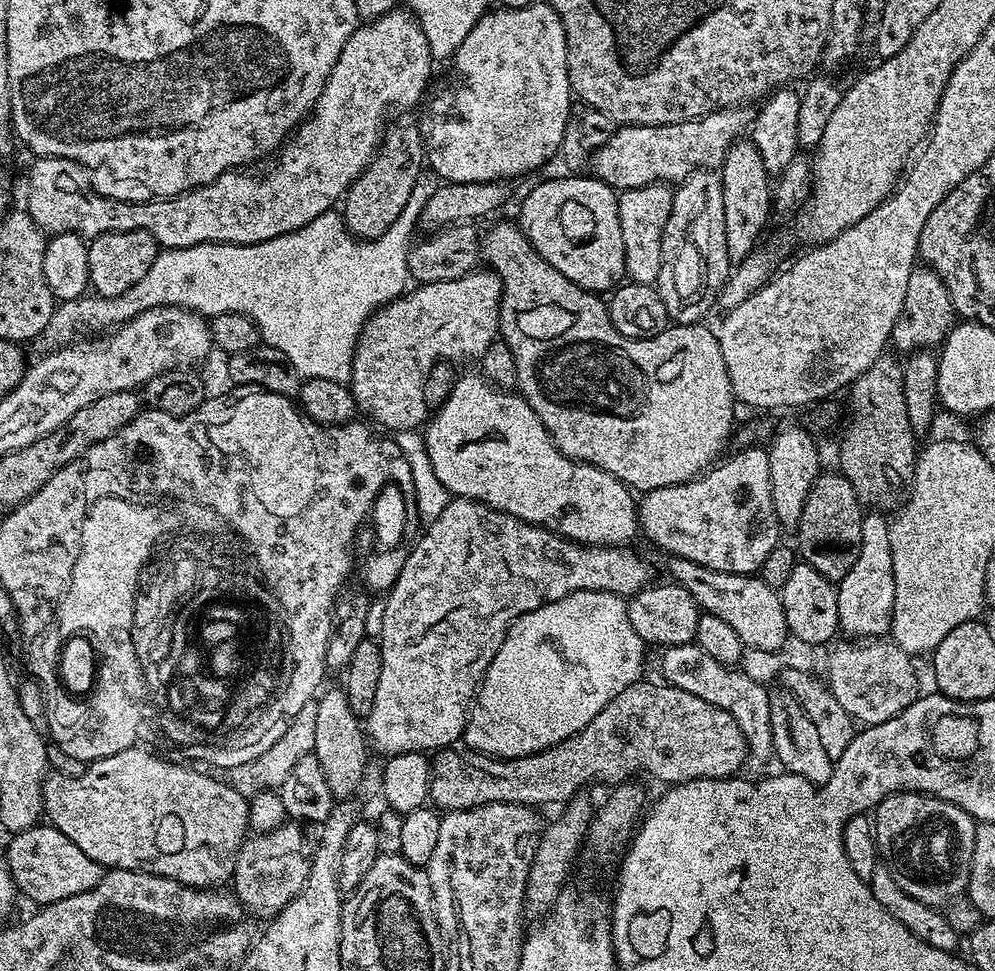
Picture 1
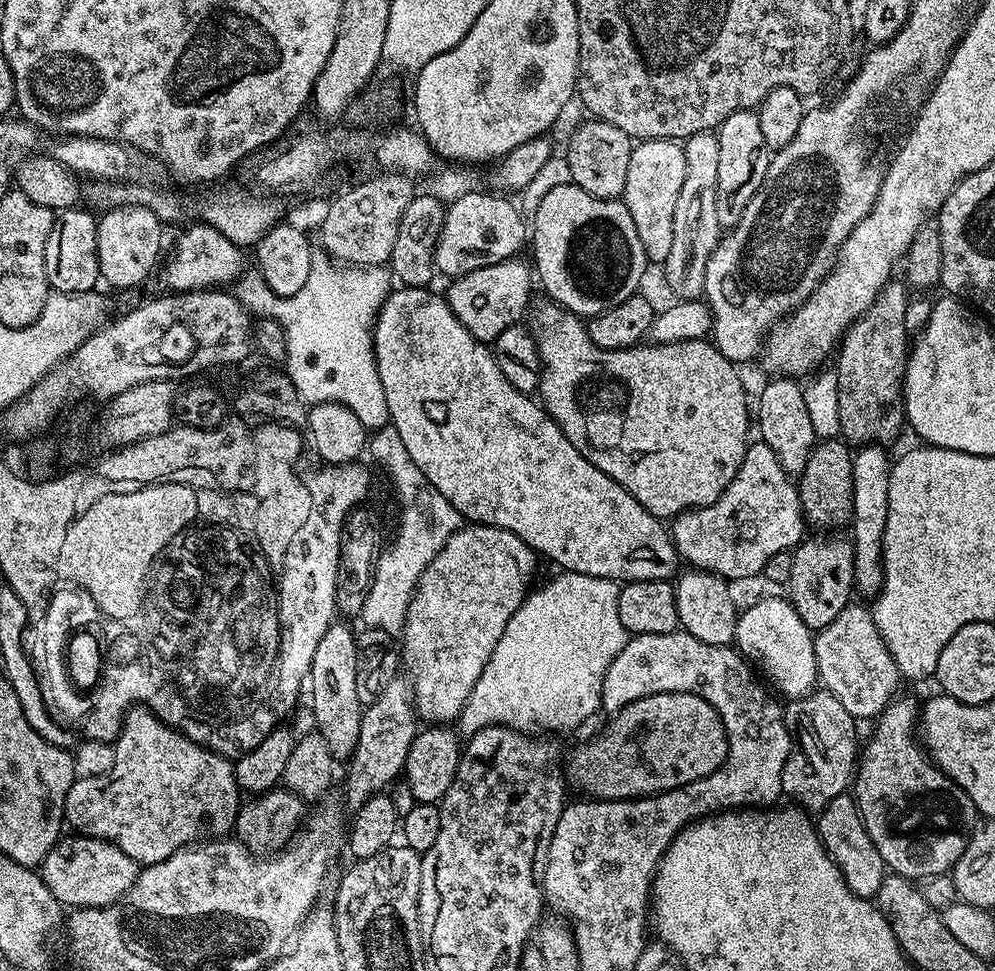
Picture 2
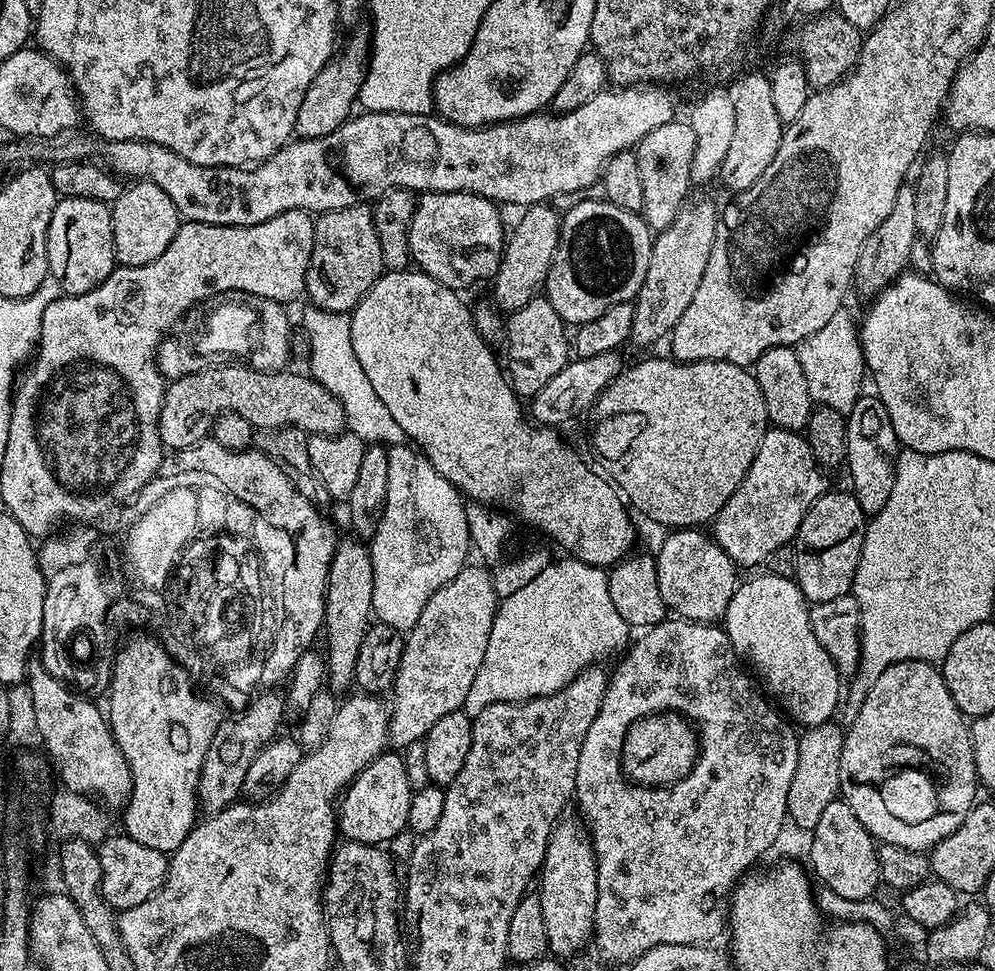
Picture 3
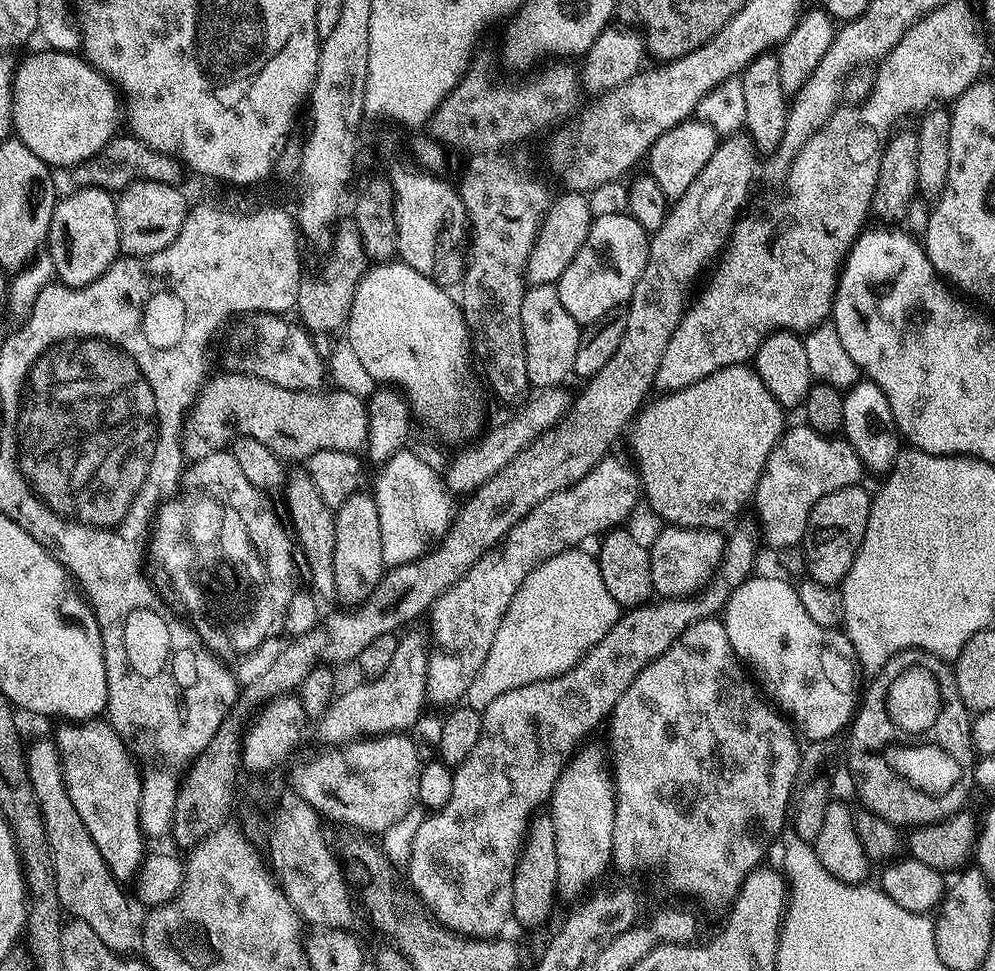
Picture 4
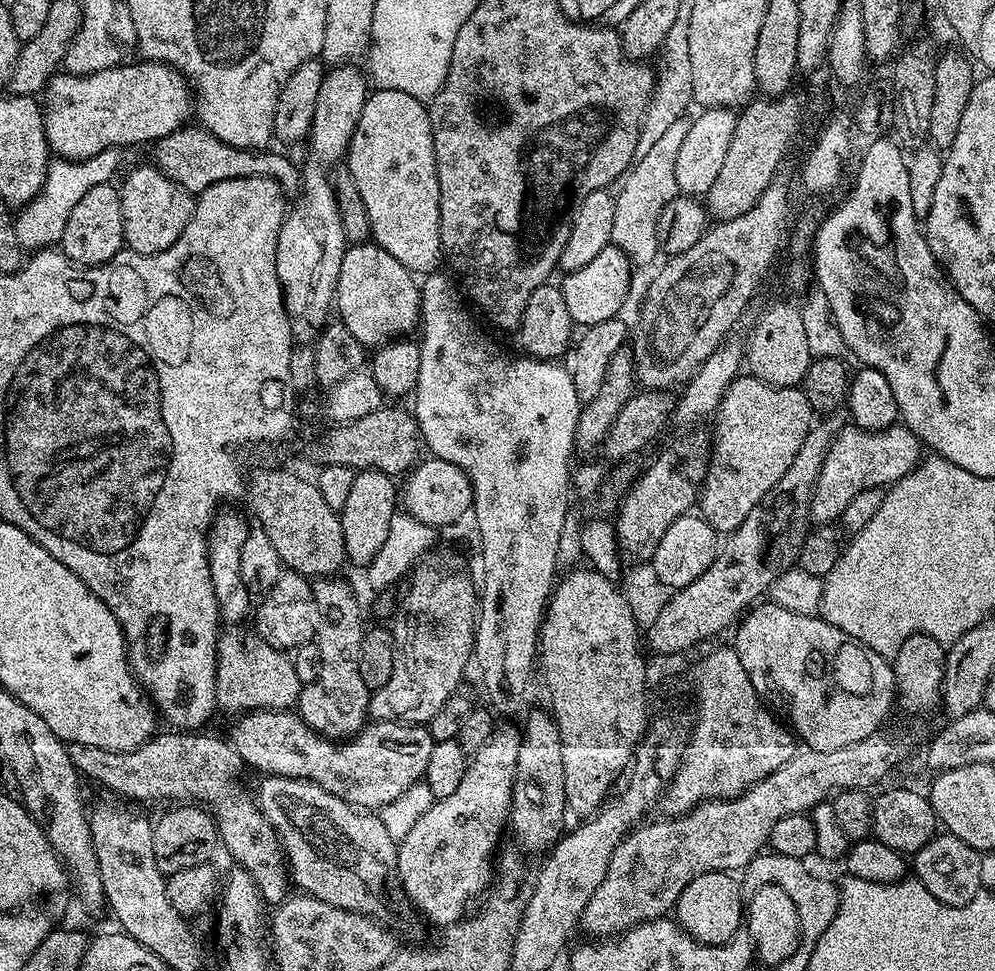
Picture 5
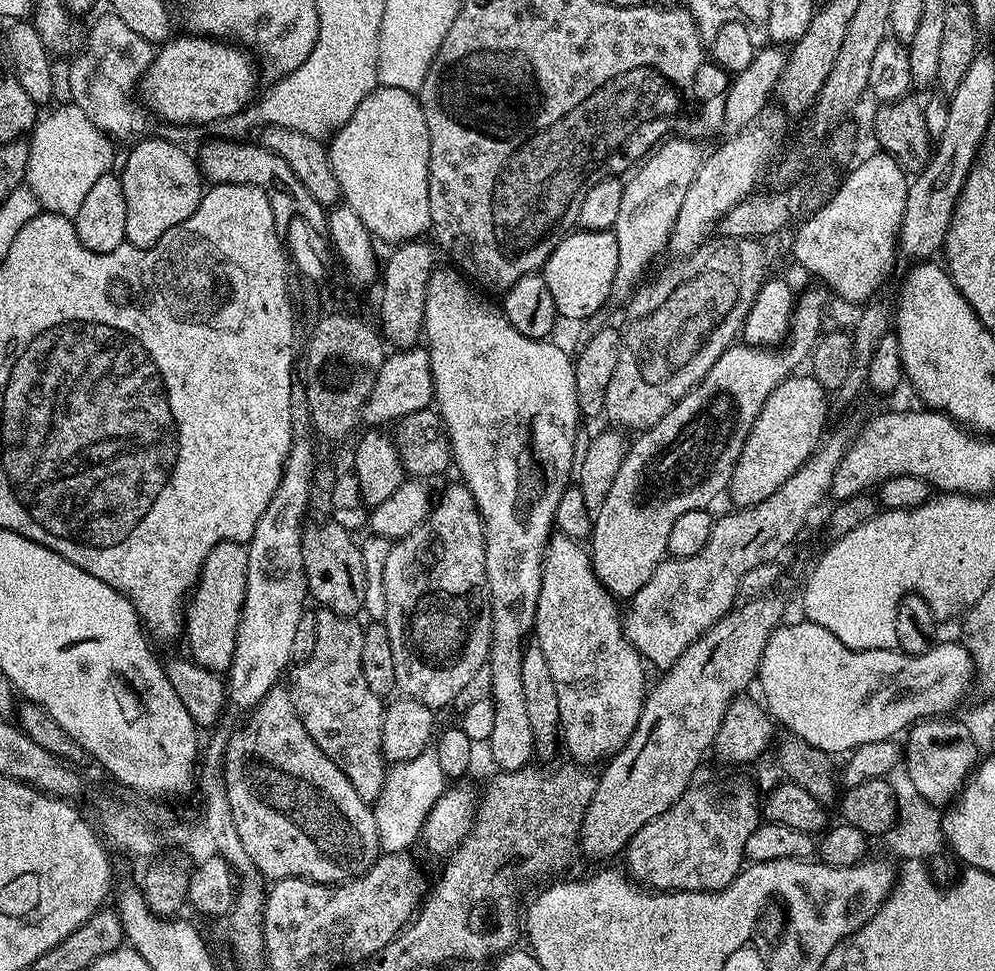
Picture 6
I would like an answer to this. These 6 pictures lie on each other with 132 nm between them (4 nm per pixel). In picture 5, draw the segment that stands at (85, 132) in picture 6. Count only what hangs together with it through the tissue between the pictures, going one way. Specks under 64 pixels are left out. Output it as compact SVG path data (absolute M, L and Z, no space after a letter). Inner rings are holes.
M107 148L83 161L53 159L48 165L42 190L19 211L21 213L13 221L20 246L25 251L36 252L57 245L65 232L66 221L79 199L94 185L109 183L114 178L112 176L118 168L118 156L120 154L117 149Z

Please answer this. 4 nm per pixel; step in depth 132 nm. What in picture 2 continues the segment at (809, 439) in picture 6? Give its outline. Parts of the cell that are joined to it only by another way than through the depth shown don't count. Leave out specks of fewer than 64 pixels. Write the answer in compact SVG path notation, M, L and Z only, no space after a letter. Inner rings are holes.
M544 302L544 305L536 312L536 328L534 327L536 345L540 355L540 386L539 399L545 412L551 416L553 422L570 438L570 442L602 474L614 478L618 486L622 486L641 504L650 514L661 518L674 518L680 512L686 512L690 508L705 508L707 504L713 504L730 486L734 474L738 474L738 466L742 466L742 458L746 454L750 437L748 437L748 416L750 420L750 404L748 408L748 396L744 393L744 380L735 363L724 357L716 349L711 339L687 340L686 342L674 342L673 344L653 344L641 342L634 348L619 348L618 350L606 350L600 348L590 338L587 323L581 317L568 312L559 304Z

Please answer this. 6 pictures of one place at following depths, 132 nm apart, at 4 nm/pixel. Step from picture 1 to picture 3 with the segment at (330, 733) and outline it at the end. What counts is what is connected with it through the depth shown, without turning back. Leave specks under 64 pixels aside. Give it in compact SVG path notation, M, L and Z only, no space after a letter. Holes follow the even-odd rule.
M363 539L340 540L331 557L328 585L324 595L323 635L328 635L326 651L326 684L333 693L347 693L353 687L358 662L358 650L362 638L366 638L373 623L372 598L374 588L374 566L369 545Z

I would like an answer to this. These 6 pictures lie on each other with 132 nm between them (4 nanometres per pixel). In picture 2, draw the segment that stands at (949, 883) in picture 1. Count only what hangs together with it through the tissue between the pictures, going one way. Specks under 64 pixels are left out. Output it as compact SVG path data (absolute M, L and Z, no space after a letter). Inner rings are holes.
M902 696L893 698L875 717L876 729L858 756L854 795L862 822L874 846L878 846L878 854L882 854L885 869L919 882L927 876L951 873L968 845L976 807L966 790L933 764L918 743L918 704Z

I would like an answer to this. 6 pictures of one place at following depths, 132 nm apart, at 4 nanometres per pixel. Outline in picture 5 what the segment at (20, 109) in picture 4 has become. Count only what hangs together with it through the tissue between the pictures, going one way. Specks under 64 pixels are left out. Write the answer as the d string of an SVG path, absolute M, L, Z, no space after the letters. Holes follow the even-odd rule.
M145 59L139 63L125 62L85 76L76 76L67 70L57 71L52 76L42 92L42 109L49 149L59 159L83 161L107 148L124 150L127 144L147 145L166 134L179 132L189 123L188 115L191 117L194 112L194 96L184 75L171 64L158 64L155 60Z

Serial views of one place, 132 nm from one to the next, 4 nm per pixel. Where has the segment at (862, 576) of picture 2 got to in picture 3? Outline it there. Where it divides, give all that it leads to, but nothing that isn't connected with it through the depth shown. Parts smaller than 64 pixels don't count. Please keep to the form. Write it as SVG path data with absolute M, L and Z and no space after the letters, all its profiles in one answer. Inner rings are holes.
M862 394L854 403L851 413L846 416L848 422L848 454L846 469L852 479L850 491L858 498L864 515L871 518L886 506L890 493L894 491L896 477L896 458L902 451L900 440L890 426L890 414L886 414L884 403L875 394Z

